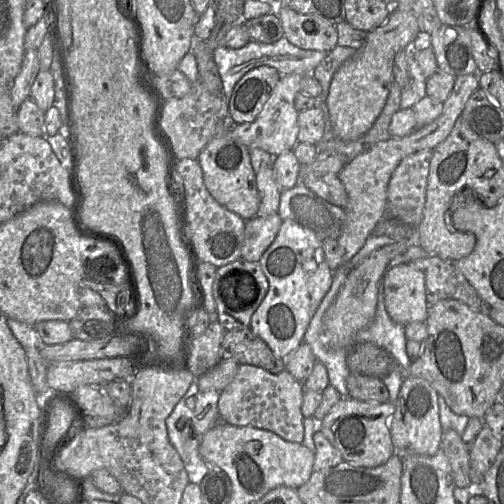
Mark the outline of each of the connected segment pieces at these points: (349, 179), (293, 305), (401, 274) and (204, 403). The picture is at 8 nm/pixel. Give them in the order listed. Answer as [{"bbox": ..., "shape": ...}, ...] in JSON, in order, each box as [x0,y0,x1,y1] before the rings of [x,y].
[{"bbox":[338,73,479,263],"shape":[[[476,73],[457,77],[450,95],[443,102],[442,113],[433,122],[416,129],[407,136],[401,138],[391,137],[388,140],[378,142],[346,163],[338,174],[348,196],[348,201],[344,208],[346,211],[346,222],[338,238],[342,263],[349,262],[357,254],[365,245],[366,240],[376,231],[378,224],[385,219],[388,184],[399,163],[405,157],[421,150],[434,150],[443,142],[449,136],[466,102],[478,88],[479,76]]]},{"bbox":[250,219,334,358],"shape":[[[290,219],[282,221],[275,239],[262,254],[259,264],[268,280],[268,292],[251,317],[250,329],[269,346],[276,357],[283,358],[295,351],[303,342],[311,318],[331,287],[334,271],[326,261],[323,240],[320,240],[311,229]]]},{"bbox":[383,262,429,326],"shape":[[[409,262],[389,267],[383,277],[386,310],[390,318],[403,326],[426,322],[429,303],[424,273]]]},{"bbox":[166,376,222,485],"shape":[[[194,376],[194,380],[188,391],[166,419],[169,441],[179,453],[187,471],[189,481],[194,484],[199,485],[210,470],[210,466],[200,456],[199,446],[204,434],[222,419],[218,411],[220,393],[216,390],[200,391],[198,378]]]}]

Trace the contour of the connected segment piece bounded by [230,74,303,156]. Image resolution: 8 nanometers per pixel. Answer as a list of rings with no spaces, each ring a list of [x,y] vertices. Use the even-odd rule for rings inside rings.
[[[301,74],[281,75],[275,90],[263,107],[259,116],[251,123],[233,124],[231,136],[247,148],[259,148],[272,156],[293,150],[298,142],[298,111],[294,98],[300,92]]]

